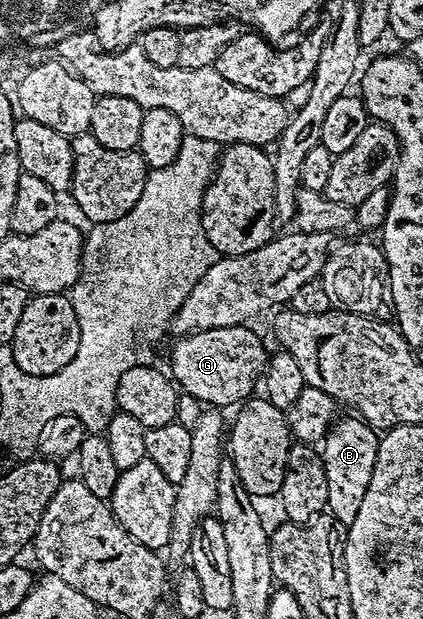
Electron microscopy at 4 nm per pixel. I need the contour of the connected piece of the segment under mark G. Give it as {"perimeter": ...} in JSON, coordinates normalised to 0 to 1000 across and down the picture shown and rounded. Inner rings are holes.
{"perimeter":[[[565,523],[430,541],[400,575],[397,595],[421,628],[440,640],[459,640],[478,654],[513,662],[532,662],[539,653],[560,656],[591,645],[631,586],[631,567],[591,530]]]}

